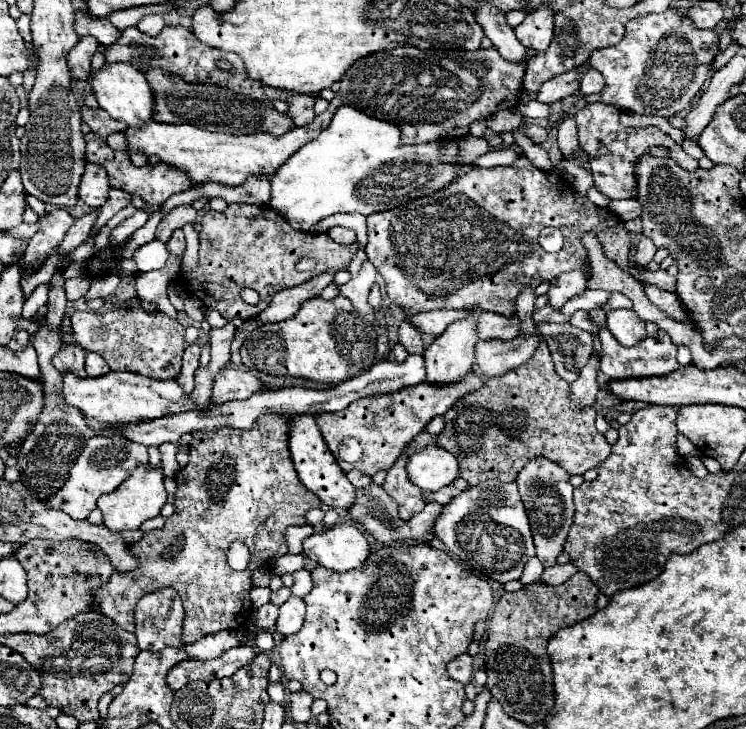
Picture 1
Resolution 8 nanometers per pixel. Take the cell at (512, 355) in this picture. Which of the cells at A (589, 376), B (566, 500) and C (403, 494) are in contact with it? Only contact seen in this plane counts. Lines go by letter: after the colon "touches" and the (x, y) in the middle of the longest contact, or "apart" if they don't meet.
A: apart
B: apart
C: touches (518, 365)

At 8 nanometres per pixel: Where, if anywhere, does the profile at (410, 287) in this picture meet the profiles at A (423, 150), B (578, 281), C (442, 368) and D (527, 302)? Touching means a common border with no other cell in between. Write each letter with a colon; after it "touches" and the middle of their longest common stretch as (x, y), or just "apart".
A: touches (424, 195)
B: touches (570, 269)
C: touches (477, 305)
D: touches (517, 296)

